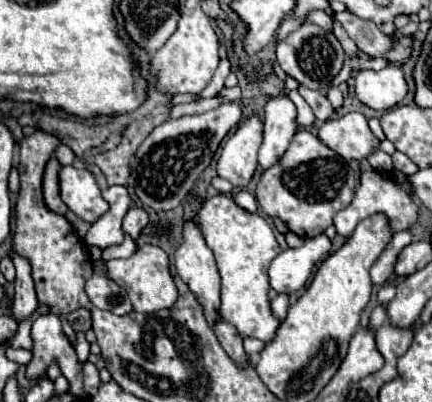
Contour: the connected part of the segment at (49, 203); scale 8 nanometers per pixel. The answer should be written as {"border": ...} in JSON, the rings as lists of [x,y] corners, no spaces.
{"border":[[[50,158],[44,170],[44,178],[42,178],[42,196],[44,196],[44,204],[48,210],[64,216],[66,204],[60,200],[60,194],[58,194],[58,170],[60,170],[58,160]]]}

